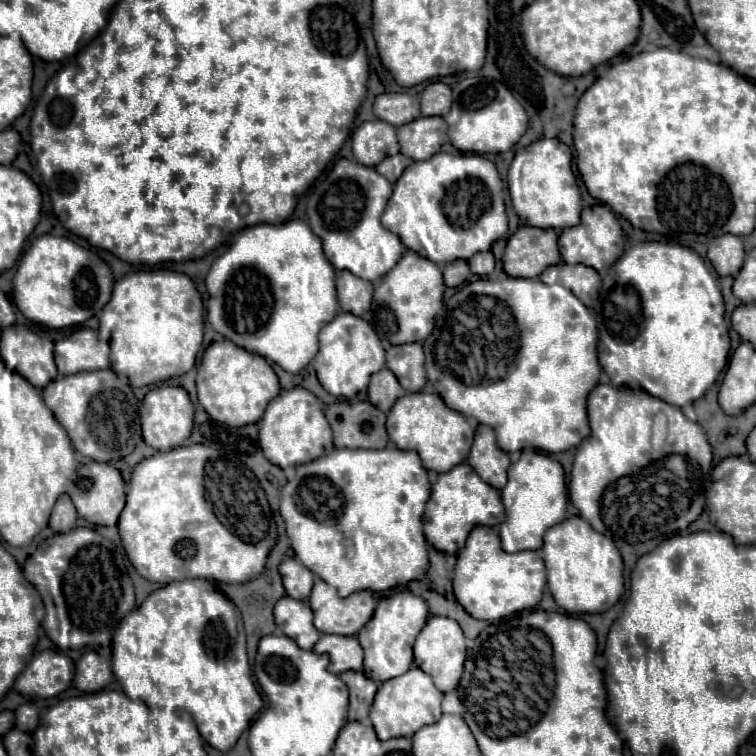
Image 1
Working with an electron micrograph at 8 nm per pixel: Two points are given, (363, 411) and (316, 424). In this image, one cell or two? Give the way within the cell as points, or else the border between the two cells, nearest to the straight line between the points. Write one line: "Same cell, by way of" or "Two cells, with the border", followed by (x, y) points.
Two cells, with the border (325, 405), (325, 417), (326, 420), (329, 422), (330, 428), (333, 432), (333, 443), (335, 449)

